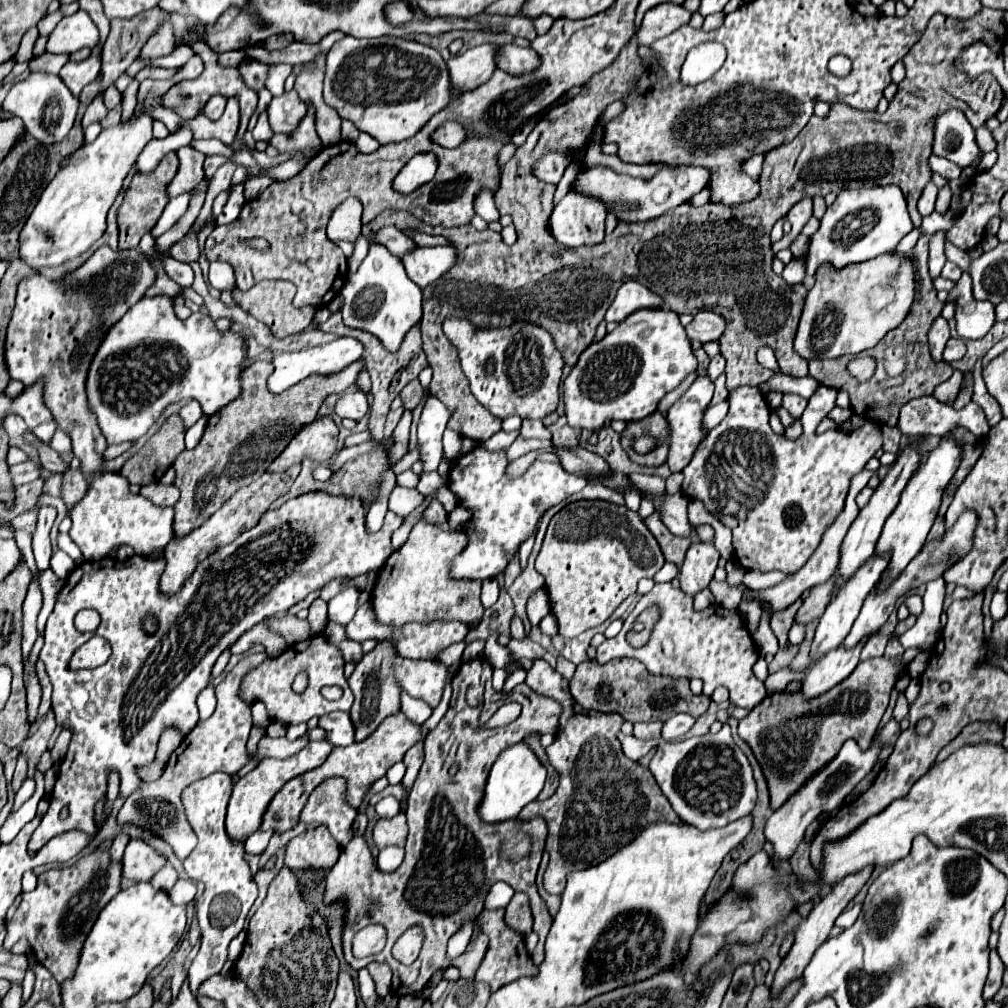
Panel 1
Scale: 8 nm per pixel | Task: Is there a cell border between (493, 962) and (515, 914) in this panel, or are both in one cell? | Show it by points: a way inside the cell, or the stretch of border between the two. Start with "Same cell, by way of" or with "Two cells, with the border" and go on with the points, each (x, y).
Two cells, with the border (505, 909), (505, 922), (510, 927), (513, 927), (516, 931), (518, 931), (518, 933), (521, 933), (525, 938)

